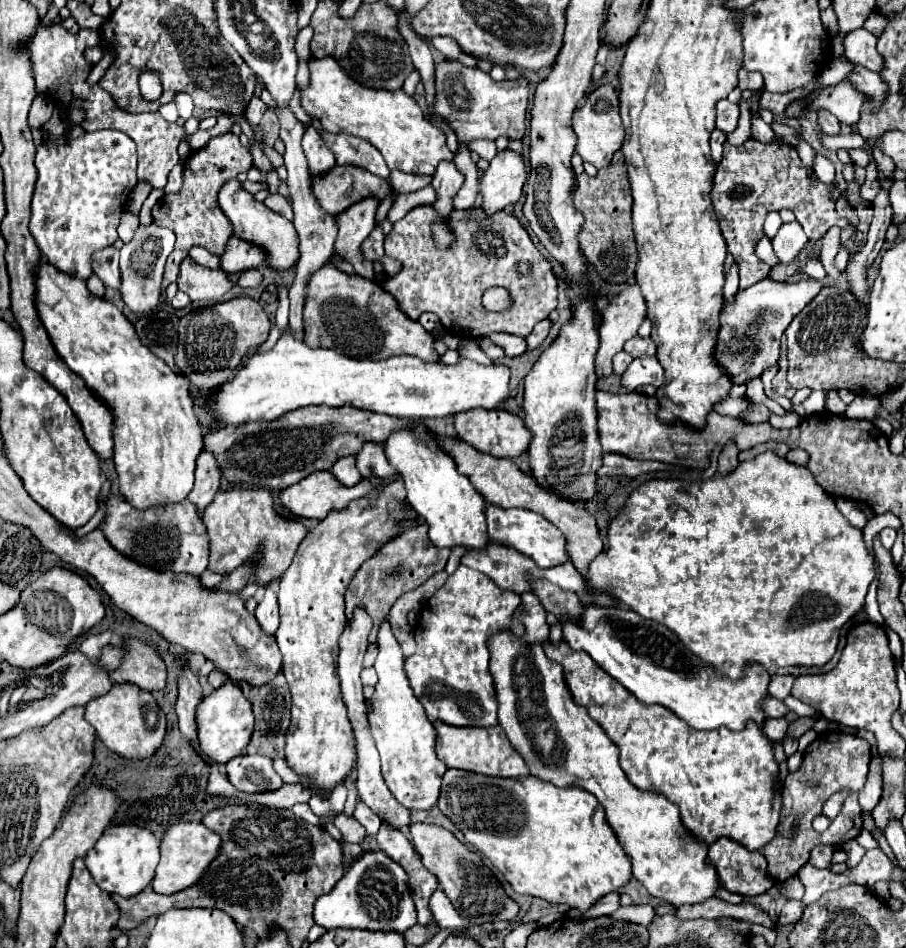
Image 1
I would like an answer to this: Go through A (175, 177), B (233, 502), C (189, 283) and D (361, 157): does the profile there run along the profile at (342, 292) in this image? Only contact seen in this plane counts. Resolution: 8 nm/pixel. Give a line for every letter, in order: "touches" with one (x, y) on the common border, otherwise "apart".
A: apart
B: apart
C: apart
D: apart

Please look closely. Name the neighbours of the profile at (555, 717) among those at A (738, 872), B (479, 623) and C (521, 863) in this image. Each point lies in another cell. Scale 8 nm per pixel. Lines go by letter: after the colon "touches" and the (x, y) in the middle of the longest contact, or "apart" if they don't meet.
A: touches (712, 866)
B: touches (489, 653)
C: touches (603, 811)

